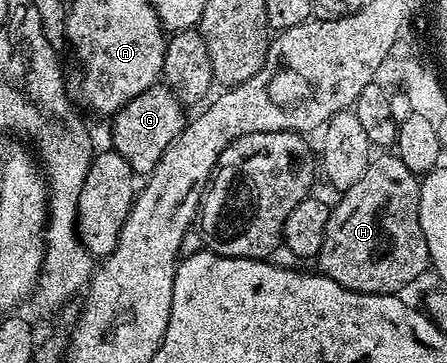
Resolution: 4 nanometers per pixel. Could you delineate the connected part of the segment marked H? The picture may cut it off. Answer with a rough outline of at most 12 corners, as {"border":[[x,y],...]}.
{"border":[[394,153],[382,189],[330,210],[317,270],[356,292],[399,294],[431,264],[421,182]]}

